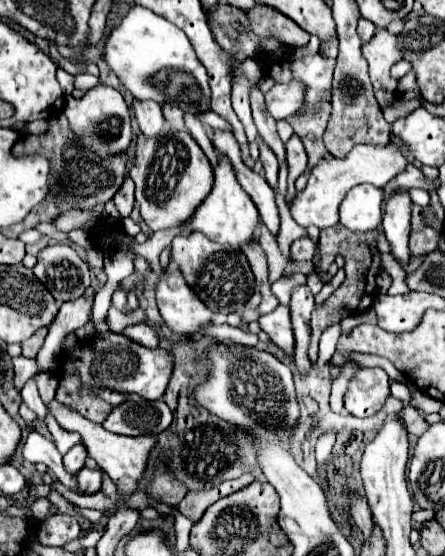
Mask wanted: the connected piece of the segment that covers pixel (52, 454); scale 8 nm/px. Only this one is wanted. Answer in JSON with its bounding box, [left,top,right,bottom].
[22,432,78,492]

